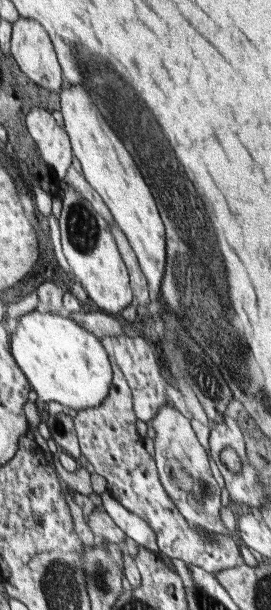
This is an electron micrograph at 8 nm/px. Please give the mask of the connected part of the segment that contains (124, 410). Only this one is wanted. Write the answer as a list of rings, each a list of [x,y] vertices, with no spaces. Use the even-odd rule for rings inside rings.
[[[110,355],[108,359],[114,373],[108,397],[100,405],[70,411],[72,427],[76,429],[74,433],[78,435],[76,439],[78,439],[80,455],[92,465],[94,473],[106,479],[106,493],[112,499],[116,499],[124,509],[146,521],[146,525],[156,535],[156,545],[160,555],[166,555],[172,561],[180,559],[184,563],[202,567],[208,573],[236,567],[236,563],[240,563],[240,549],[236,545],[238,543],[236,537],[224,537],[214,533],[200,535],[198,531],[188,527],[186,519],[170,501],[168,493],[164,493],[164,489],[160,487],[158,469],[154,469],[156,461],[152,461],[152,457],[146,453],[146,449],[142,447],[142,439],[134,429],[136,413],[132,413],[134,411],[132,389],[124,373],[118,369],[118,363],[114,363]]]

